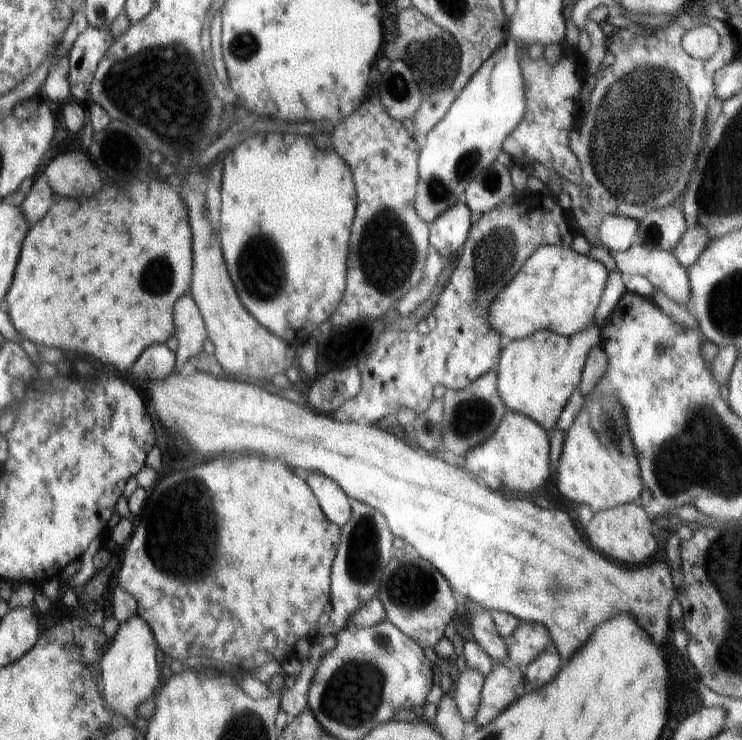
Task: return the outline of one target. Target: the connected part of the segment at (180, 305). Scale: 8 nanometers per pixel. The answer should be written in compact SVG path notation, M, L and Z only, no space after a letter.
M184 294L175 302L173 323L174 334L179 342L175 360L187 362L190 356L198 356L204 350L204 340L207 337L201 312L189 294Z

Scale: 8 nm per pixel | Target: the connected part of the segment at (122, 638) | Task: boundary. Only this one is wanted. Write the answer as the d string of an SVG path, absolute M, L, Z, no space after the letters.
M138 614L119 624L111 647L100 657L102 662L99 664L104 698L118 716L134 721L138 716L138 706L147 698L154 698L163 683L159 670L161 655L149 624Z

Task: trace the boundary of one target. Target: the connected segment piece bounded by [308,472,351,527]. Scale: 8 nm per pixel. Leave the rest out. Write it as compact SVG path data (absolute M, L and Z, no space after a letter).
M318 472L308 474L308 486L316 496L322 512L328 520L342 527L350 520L350 502L348 495L332 480L332 477Z

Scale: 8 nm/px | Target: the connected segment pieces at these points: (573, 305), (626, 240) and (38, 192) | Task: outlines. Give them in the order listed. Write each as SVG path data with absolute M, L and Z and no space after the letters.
M554 245L539 246L522 265L516 276L500 291L489 308L488 324L506 341L525 339L538 331L552 331L559 335L572 336L594 323L596 307L600 302L609 272L596 259L576 254L571 248Z
M606 215L599 228L600 244L612 253L630 248L638 230L638 221L622 215Z
M43 173L35 178L29 194L20 206L23 209L23 215L27 217L27 222L36 224L46 216L46 212L52 206L52 192Z

